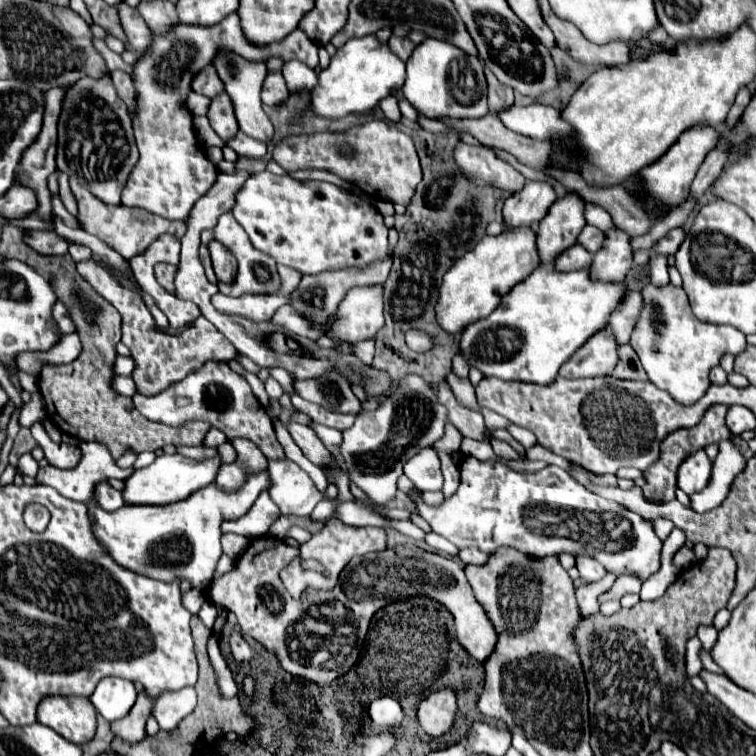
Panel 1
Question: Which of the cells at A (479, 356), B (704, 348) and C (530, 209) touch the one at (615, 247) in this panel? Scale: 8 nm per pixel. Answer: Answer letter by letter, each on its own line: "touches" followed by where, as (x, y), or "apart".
A: touches (604, 280)
B: apart
C: apart

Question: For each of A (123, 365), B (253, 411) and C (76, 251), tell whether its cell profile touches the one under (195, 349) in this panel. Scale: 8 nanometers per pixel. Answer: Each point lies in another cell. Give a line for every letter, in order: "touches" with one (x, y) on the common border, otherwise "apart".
A: touches (134, 364)
B: touches (181, 379)
C: touches (84, 260)

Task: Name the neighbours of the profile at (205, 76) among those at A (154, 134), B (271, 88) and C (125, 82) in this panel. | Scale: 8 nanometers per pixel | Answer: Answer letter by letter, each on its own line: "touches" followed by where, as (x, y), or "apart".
A: touches (196, 74)
B: apart
C: apart

